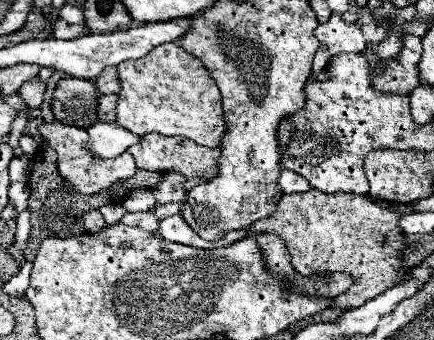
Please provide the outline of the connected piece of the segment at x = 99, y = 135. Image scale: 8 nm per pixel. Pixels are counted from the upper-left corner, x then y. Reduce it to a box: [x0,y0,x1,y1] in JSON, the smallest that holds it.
[87,123,141,157]

